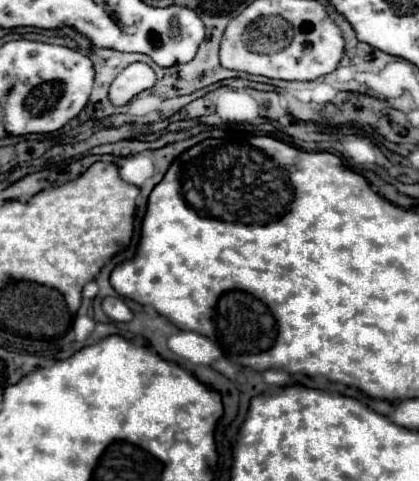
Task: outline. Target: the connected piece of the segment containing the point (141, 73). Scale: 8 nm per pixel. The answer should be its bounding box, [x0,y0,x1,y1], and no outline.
[109,63,155,105]

